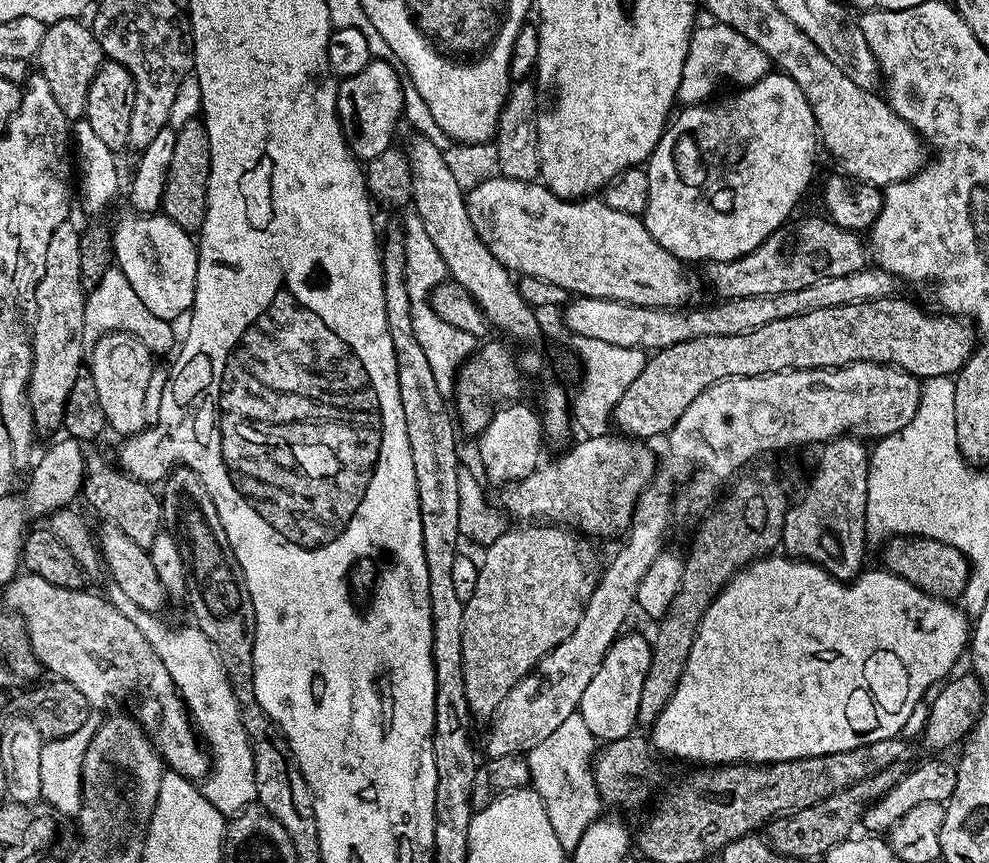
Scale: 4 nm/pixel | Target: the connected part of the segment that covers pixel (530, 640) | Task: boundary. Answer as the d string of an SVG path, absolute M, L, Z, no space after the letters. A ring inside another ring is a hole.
M564 526L509 527L492 544L483 549L484 561L479 561L478 583L474 594L464 602L462 630L462 671L466 674L466 702L470 702L473 717L491 717L514 686L540 663L558 642L574 634L578 618L594 594L602 571L596 552L583 540L583 535Z

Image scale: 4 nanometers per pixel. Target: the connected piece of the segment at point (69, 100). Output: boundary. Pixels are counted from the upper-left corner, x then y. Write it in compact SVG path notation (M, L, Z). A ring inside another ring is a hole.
M73 18L56 20L47 25L42 46L34 58L35 63L40 63L39 75L46 78L50 90L54 93L54 99L58 101L58 107L70 122L83 117L86 98L90 94L90 82L94 82L98 70L106 63L102 46L98 46L98 38L94 38L87 23L79 24L80 22L79 19Z

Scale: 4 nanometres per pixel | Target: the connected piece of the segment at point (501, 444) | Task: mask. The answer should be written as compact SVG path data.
M509 402L493 412L486 430L478 437L480 443L480 464L484 472L499 486L507 486L529 476L531 472L541 463L540 443L545 443L544 429L540 427L540 418L535 407L527 408L524 402Z

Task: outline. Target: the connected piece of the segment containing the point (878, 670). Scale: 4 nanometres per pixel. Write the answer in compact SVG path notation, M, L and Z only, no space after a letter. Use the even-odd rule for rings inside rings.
M773 554L755 560L734 573L728 579L728 585L714 598L714 602L710 602L690 646L690 654L686 658L678 686L666 706L657 714L656 723L651 725L650 743L653 749L657 753L665 752L668 756L693 760L696 766L777 764L822 754L838 754L842 750L854 750L870 742L882 742L882 738L899 737L906 726L906 718L910 718L910 710L921 704L924 695L927 697L953 671L951 668L959 662L963 652L965 655L970 644L970 617L963 607L926 594L893 572L879 571L865 570L856 579L845 582L835 580L829 572L808 560L787 554Z

